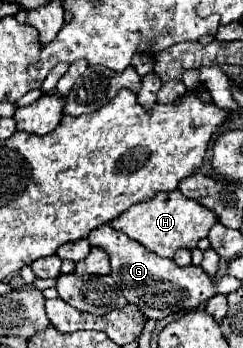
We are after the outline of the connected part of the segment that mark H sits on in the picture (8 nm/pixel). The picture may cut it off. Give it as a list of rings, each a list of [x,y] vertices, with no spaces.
[[[181,191],[171,193],[155,193],[151,199],[141,201],[133,207],[129,207],[125,213],[121,213],[115,221],[111,221],[111,227],[117,231],[123,231],[131,239],[137,239],[147,249],[161,257],[173,257],[177,249],[193,249],[197,247],[197,241],[201,237],[207,237],[209,229],[217,223],[217,217],[207,207],[195,203],[193,199],[187,199]]]

